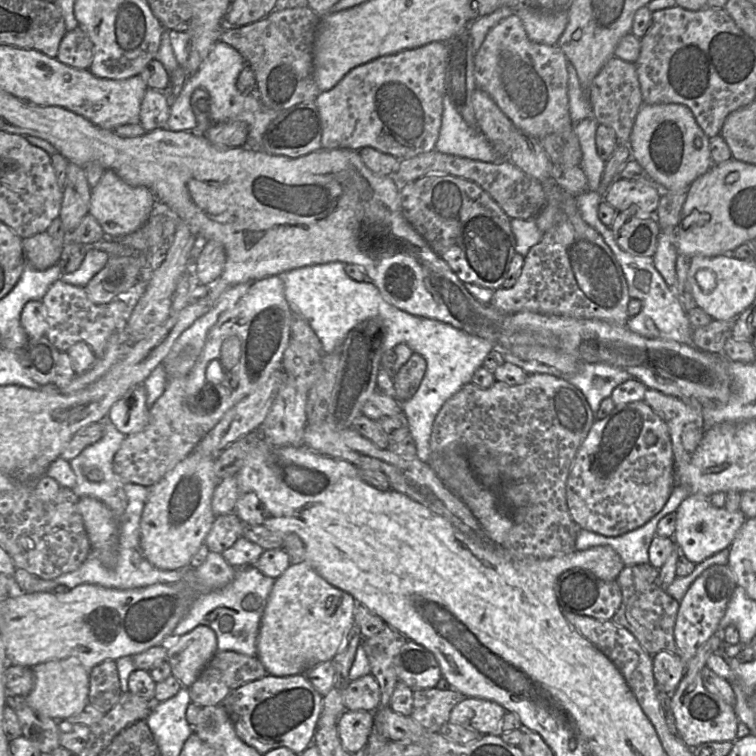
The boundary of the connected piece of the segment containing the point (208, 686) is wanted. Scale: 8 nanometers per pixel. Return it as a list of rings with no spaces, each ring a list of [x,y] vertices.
[[[217,651],[197,680],[188,687],[191,701],[201,707],[220,705],[230,692],[266,674],[257,656]]]

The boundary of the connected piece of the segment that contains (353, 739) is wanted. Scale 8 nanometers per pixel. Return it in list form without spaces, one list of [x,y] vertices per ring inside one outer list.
[[[345,710],[337,722],[340,741],[348,752],[356,754],[366,745],[373,729],[373,713],[366,710]]]

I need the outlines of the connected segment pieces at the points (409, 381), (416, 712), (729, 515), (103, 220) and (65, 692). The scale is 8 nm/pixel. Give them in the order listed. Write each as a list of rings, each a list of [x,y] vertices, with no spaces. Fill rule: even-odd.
[[[412,353],[407,362],[394,377],[395,399],[400,403],[410,399],[417,391],[425,370],[425,361],[421,355]]]
[[[454,688],[413,690],[413,710],[410,717],[424,728],[439,732],[441,726],[449,722],[453,707],[463,698],[464,696]]]
[[[690,495],[676,510],[676,528],[673,540],[688,560],[699,564],[719,551],[730,548],[736,534],[746,522],[746,516],[739,509],[730,512],[714,507],[710,499],[700,495]]]
[[[105,170],[98,184],[91,189],[89,213],[98,221],[107,238],[119,238],[137,231],[155,212],[166,212],[154,194],[145,186],[131,186],[112,170]]]
[[[75,658],[50,660],[33,667],[35,684],[25,696],[27,704],[54,720],[65,720],[79,714],[89,702],[90,674]]]

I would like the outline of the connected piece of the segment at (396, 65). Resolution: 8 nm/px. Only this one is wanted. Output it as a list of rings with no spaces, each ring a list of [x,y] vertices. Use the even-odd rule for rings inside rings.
[[[444,42],[379,57],[350,71],[334,88],[316,99],[323,126],[323,150],[360,151],[372,147],[399,160],[434,150],[443,114],[448,49]]]

